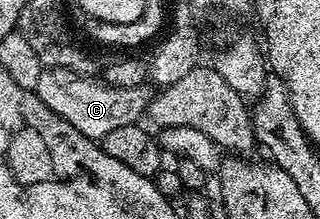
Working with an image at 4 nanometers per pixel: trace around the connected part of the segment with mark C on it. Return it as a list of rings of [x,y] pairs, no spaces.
[[[43,68],[35,93],[50,110],[90,140],[100,141],[108,132],[137,124],[147,114],[155,88],[151,84],[130,88],[112,87],[97,78],[83,78],[66,68]]]

